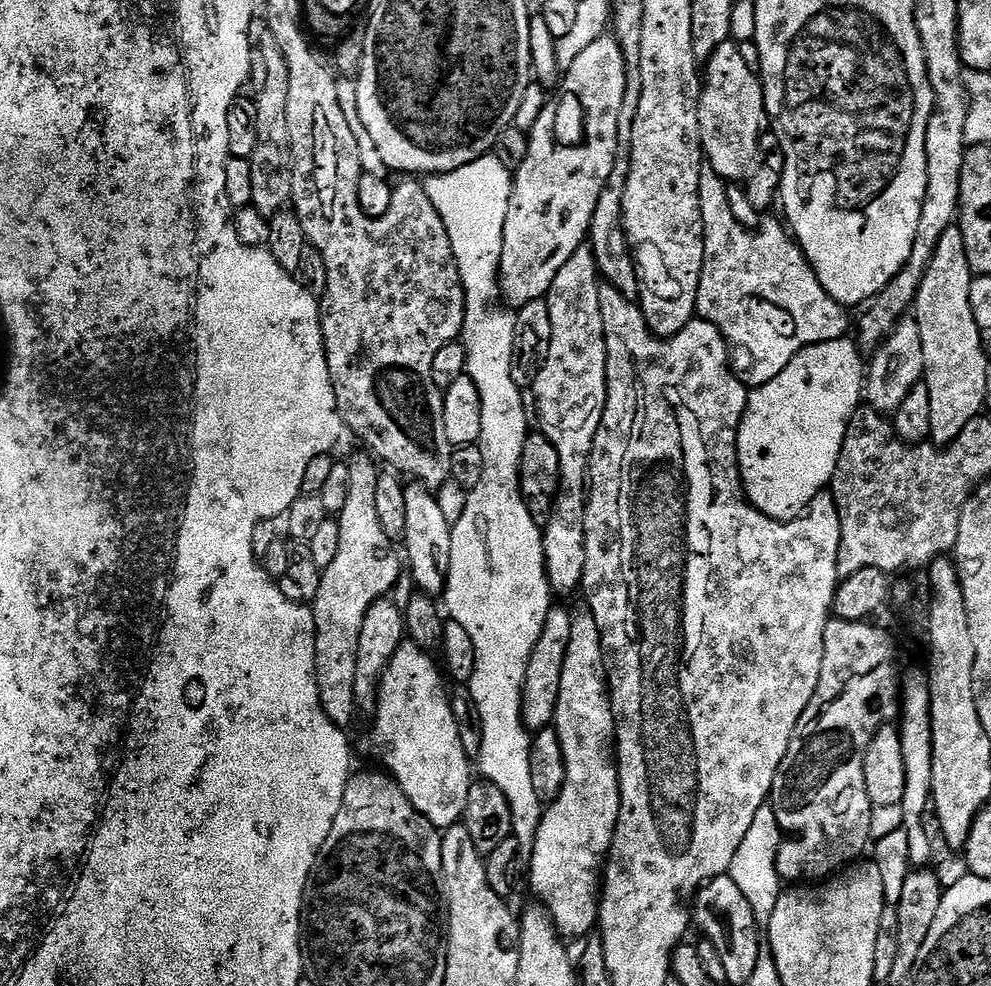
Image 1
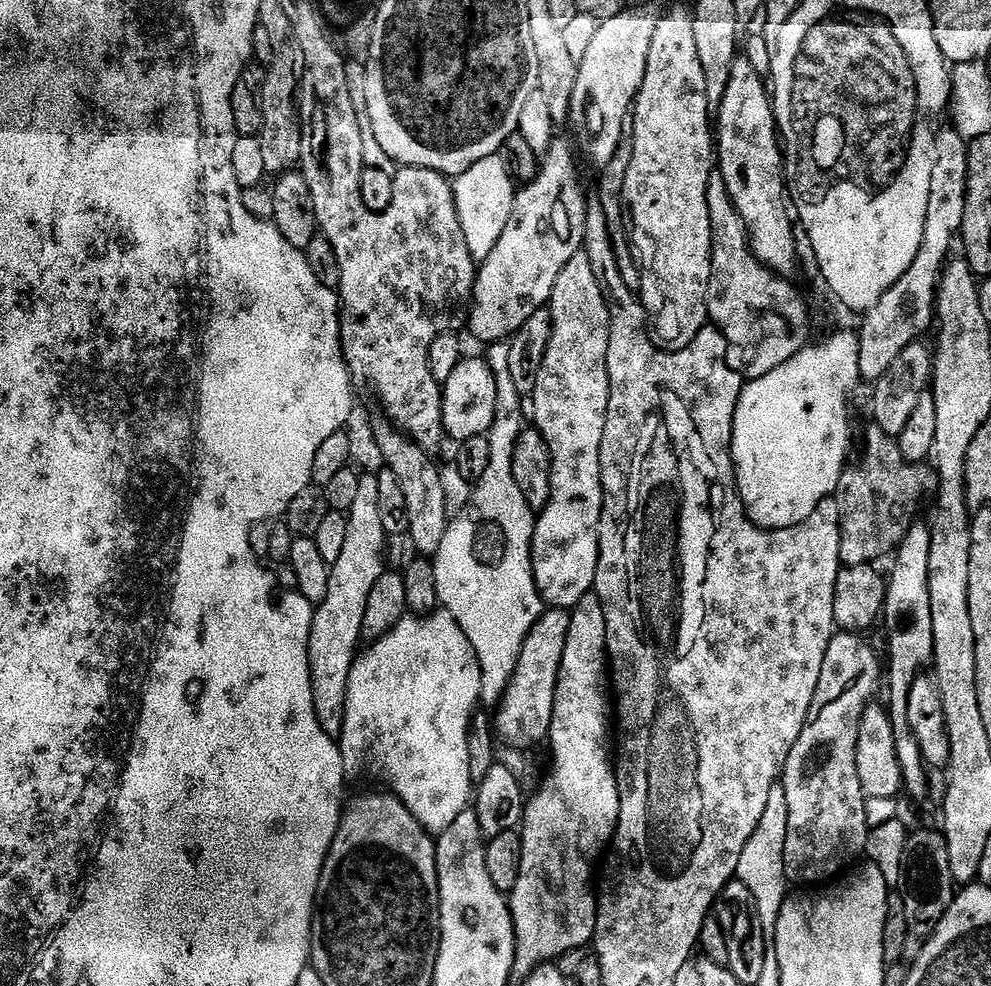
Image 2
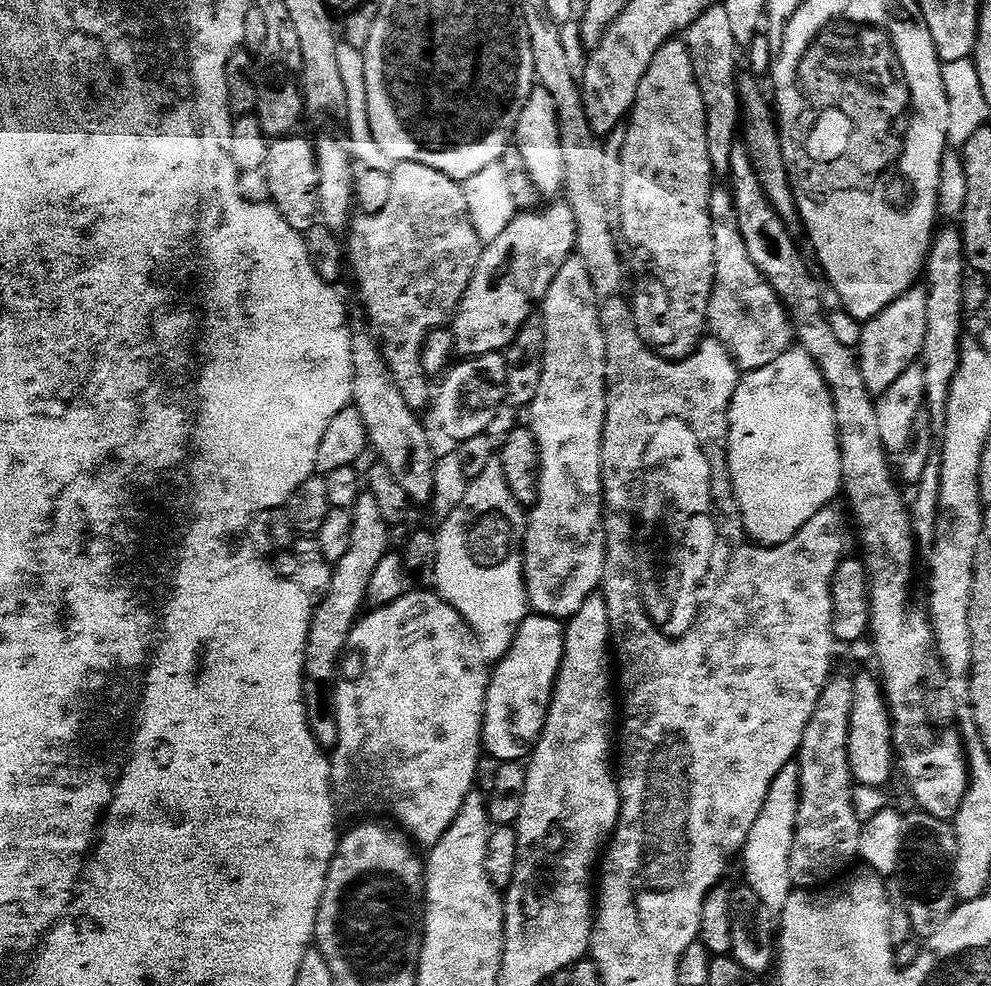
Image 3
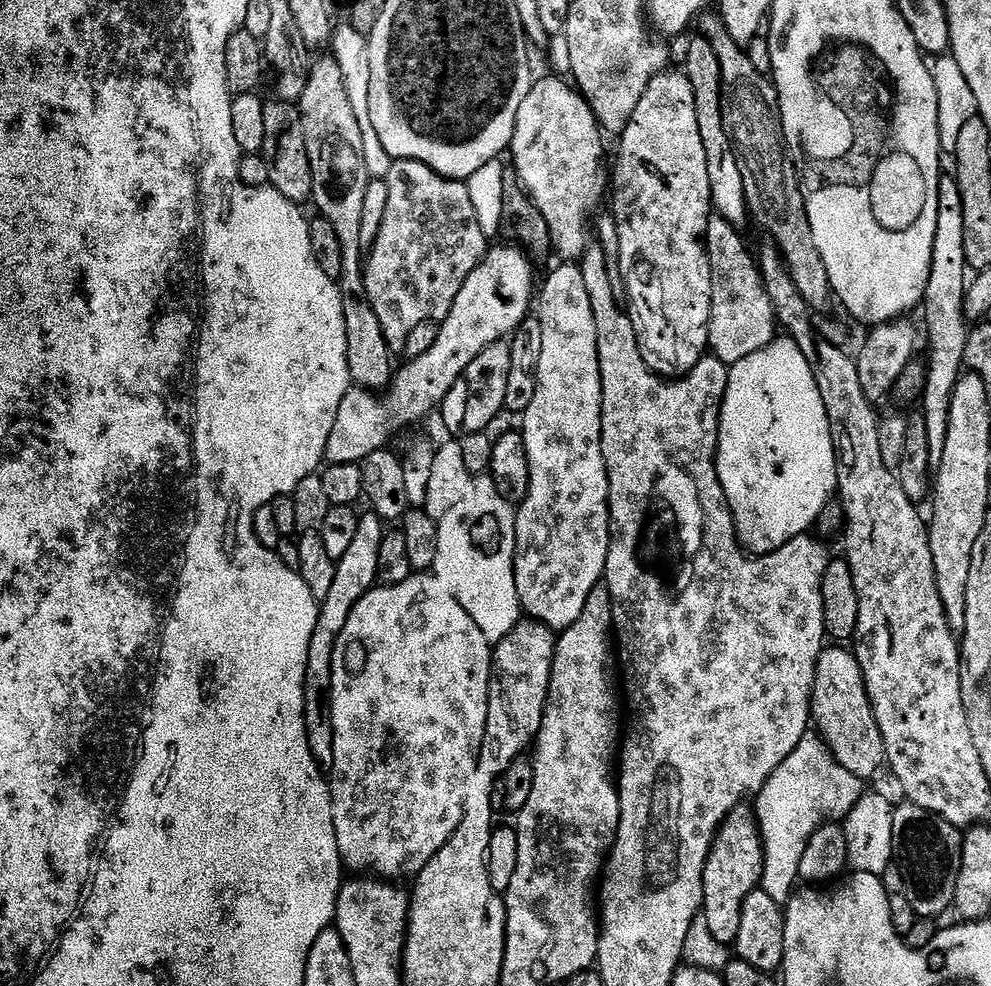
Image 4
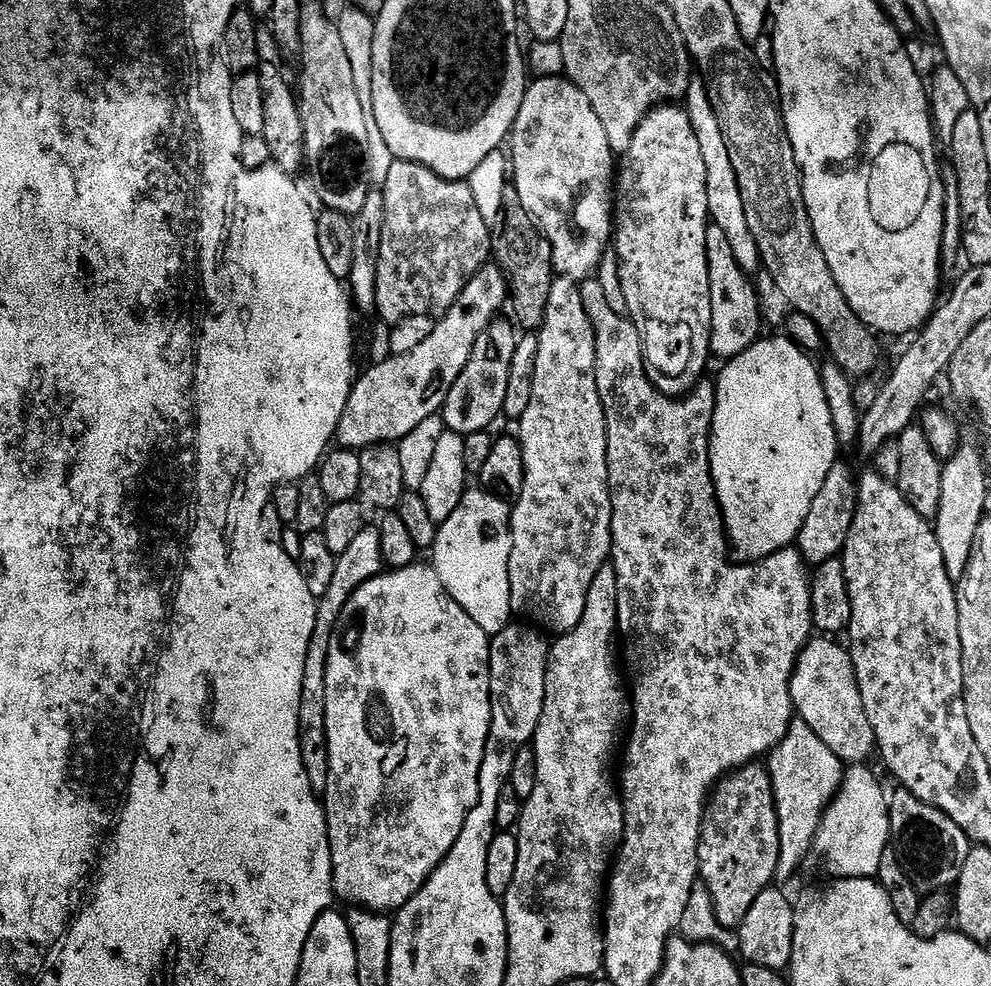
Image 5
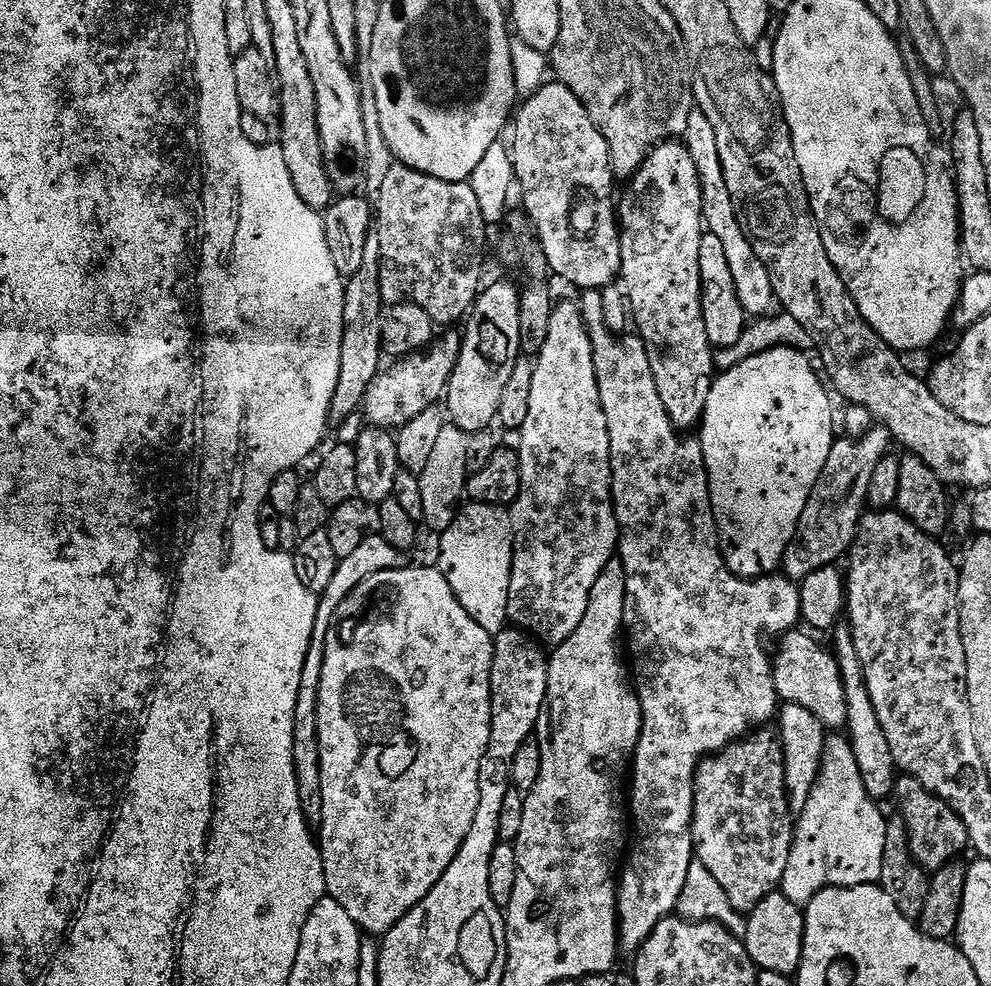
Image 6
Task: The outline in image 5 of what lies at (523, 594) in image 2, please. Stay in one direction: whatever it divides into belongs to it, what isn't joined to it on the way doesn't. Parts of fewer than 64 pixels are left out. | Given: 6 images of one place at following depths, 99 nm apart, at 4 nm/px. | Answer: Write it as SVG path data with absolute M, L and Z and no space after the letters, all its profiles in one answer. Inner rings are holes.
M483 490L465 491L462 502L446 522L436 530L436 545L430 549L431 567L435 568L438 578L442 578L442 586L486 630L489 638L497 636L503 628L509 627L513 619L512 603L510 602L510 550L512 549L512 513L509 505L497 496L491 496Z

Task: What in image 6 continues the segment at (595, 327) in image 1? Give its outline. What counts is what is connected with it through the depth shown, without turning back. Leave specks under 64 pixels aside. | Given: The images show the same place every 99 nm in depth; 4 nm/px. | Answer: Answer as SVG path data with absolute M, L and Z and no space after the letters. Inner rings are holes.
M557 303L550 314L550 328L546 334L546 342L535 357L534 382L530 389L530 414L526 414L526 422L518 430L520 444L520 465L522 466L522 486L520 497L510 506L512 518L512 569L510 570L510 598L508 599L508 618L517 629L531 634L537 641L548 646L566 642L574 630L578 630L578 622L586 614L586 602L590 602L590 590L594 590L594 582L598 582L598 574L617 555L620 543L620 527L616 521L616 511L612 505L612 467L610 466L610 434L606 426L606 414L602 410L602 402L598 394L598 378L594 370L594 354L592 343L588 337L588 327L584 324L584 315L580 312L579 303Z

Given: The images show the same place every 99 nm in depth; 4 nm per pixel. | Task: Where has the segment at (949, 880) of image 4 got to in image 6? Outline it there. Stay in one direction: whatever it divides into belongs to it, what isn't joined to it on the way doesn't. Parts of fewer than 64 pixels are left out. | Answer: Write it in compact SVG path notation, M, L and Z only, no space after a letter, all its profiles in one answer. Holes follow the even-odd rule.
M897 775L894 801L898 807L898 815L904 820L908 831L908 845L920 867L931 874L942 866L953 863L963 848L969 847L968 831L962 818L943 800L935 796L918 778L913 776Z

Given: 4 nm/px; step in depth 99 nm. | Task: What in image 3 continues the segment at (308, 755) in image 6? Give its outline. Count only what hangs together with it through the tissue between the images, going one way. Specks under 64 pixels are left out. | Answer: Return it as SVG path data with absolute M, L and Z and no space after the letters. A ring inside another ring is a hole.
M361 491L356 507L351 509L351 513L354 518L354 538L350 542L350 551L346 553L346 558L342 558L342 562L334 565L330 590L325 594L324 599L315 605L312 625L308 631L308 655L304 657L306 718L314 738L325 750L335 748L338 742L336 682L344 647L348 644L352 625L361 615L360 607L365 607L370 578L374 578L374 569L390 550L388 544L390 526L386 518L382 518L382 510L378 502L374 502L372 492Z

